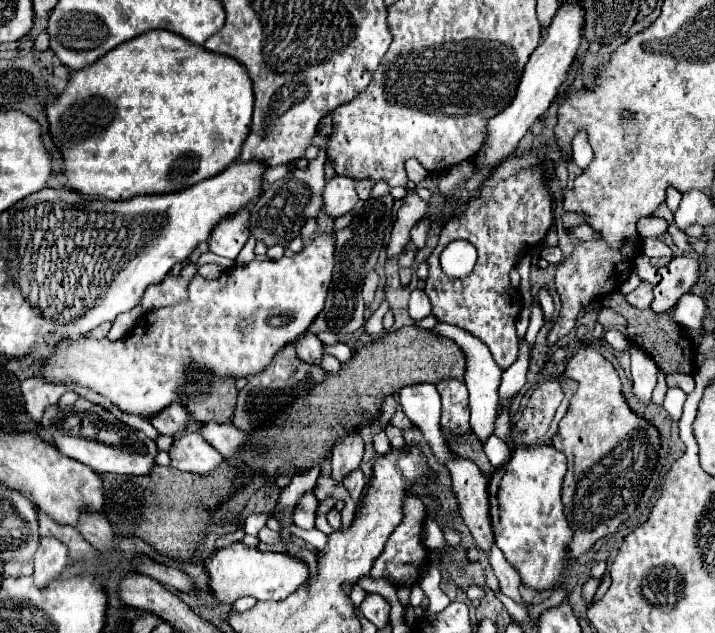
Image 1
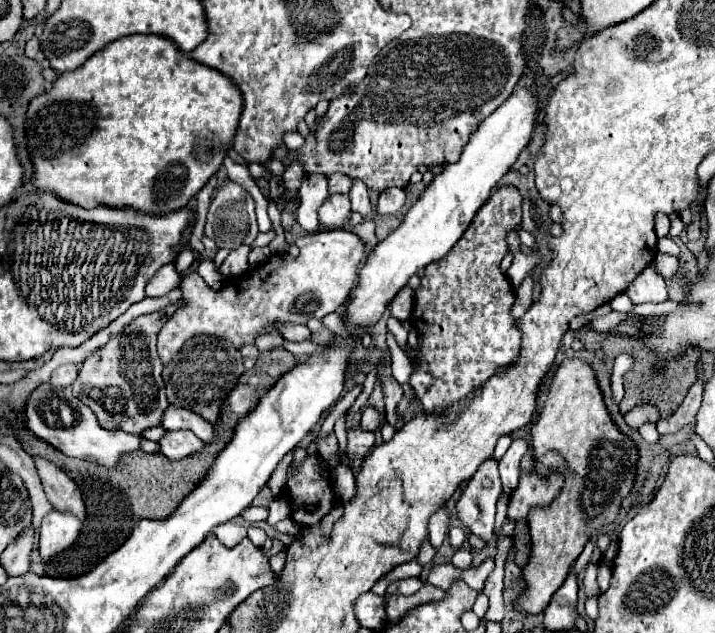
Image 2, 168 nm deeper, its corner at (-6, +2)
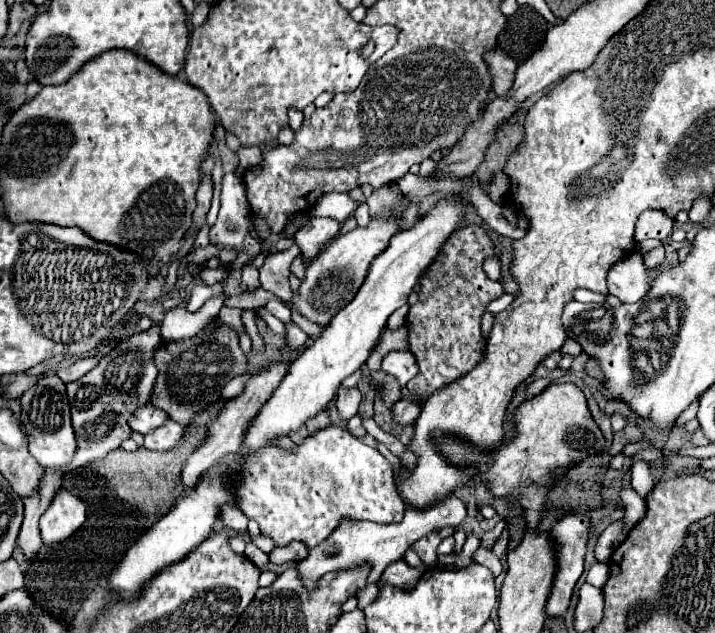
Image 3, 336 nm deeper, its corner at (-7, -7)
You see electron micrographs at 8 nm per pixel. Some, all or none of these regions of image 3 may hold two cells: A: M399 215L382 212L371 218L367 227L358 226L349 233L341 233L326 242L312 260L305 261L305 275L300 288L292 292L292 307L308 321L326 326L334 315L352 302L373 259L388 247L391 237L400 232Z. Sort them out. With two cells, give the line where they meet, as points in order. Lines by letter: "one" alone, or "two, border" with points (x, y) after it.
A: one

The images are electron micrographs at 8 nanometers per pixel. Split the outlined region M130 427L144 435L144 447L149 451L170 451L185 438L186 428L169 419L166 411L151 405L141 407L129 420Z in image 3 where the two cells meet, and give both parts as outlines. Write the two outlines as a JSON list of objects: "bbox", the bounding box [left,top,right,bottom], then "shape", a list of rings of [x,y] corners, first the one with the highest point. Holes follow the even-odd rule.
[{"bbox":[129,405,169,436],"shape":[[[151,405],[141,407],[141,410],[138,410],[137,414],[133,415],[133,418],[129,420],[130,427],[144,436],[151,431],[157,430],[158,427],[165,426],[167,422],[169,422],[169,415],[166,411]]]},{"bbox":[144,419,186,451],"shape":[[[169,419],[165,426],[158,427],[144,436],[144,447],[149,451],[170,451],[177,447],[185,438],[186,428]]]}]

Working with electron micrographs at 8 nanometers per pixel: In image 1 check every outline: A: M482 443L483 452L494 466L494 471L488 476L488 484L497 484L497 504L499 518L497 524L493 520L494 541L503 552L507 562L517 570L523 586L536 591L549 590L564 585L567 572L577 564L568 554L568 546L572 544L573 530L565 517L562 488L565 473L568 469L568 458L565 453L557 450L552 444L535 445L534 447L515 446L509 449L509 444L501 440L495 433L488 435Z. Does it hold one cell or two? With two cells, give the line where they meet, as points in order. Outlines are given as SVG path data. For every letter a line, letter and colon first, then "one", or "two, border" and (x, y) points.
A: two, border (513, 449), (504, 463), (494, 467)

